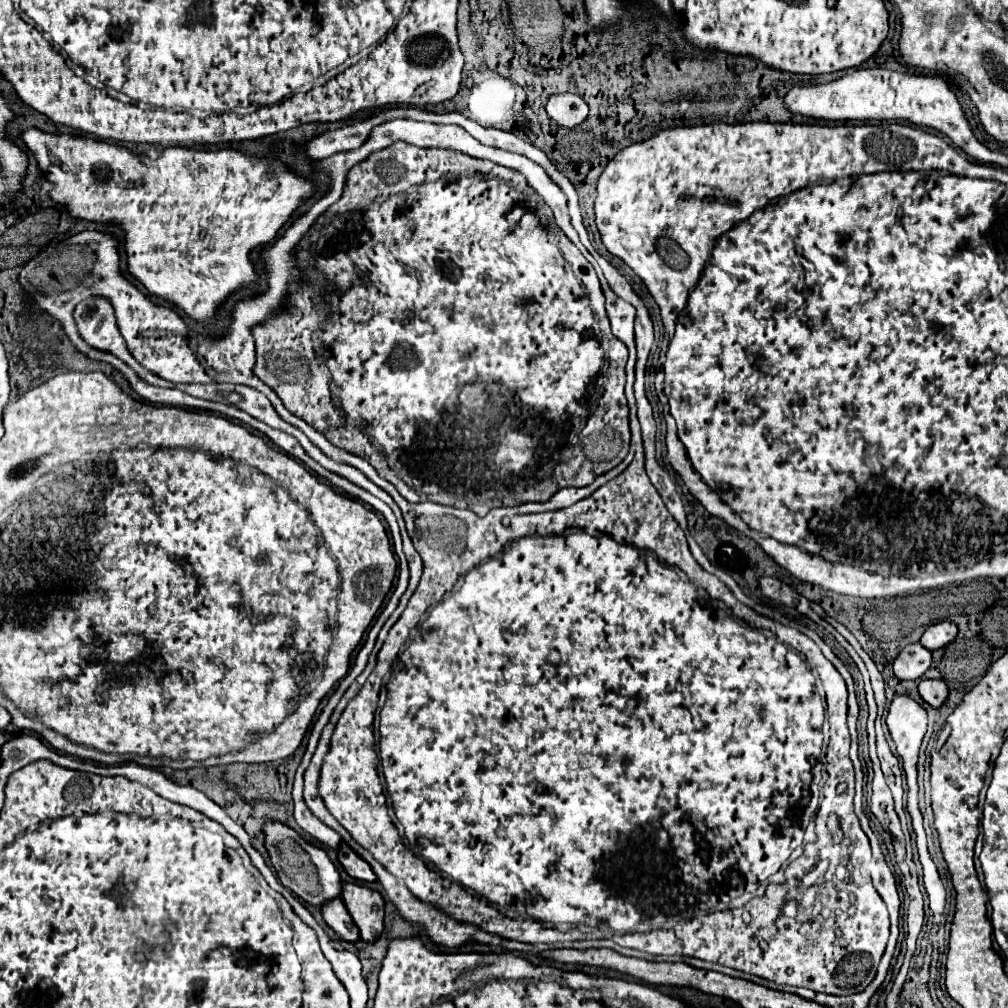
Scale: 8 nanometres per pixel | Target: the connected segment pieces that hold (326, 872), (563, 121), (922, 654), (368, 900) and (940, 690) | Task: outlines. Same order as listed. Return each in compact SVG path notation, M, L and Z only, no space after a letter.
M278 820L266 822L262 832L264 832L264 848L270 856L272 868L276 870L280 882L286 888L290 888L298 898L314 906L320 906L322 902L340 896L340 874L322 848L306 842L296 830Z
M554 94L546 104L546 112L558 126L574 128L586 120L588 104L578 94Z
M908 644L894 660L894 676L900 680L918 680L930 664L932 654L922 644Z
M342 882L342 900L360 930L362 940L376 940L384 928L384 900L382 896L368 888L350 882Z
M922 680L918 684L918 692L922 700L932 708L940 708L948 698L948 686L942 680Z

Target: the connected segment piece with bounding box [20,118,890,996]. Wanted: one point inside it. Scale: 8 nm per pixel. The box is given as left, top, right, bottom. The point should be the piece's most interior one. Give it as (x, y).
(563, 792)

